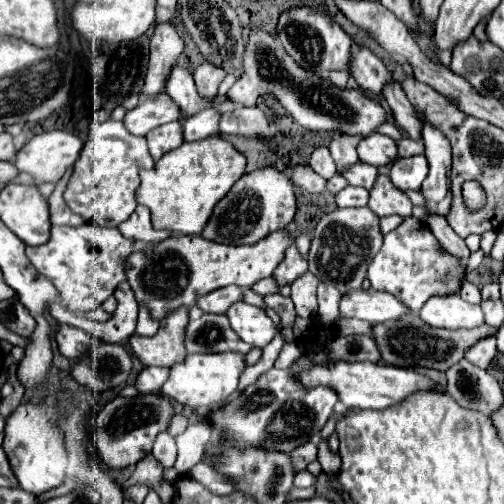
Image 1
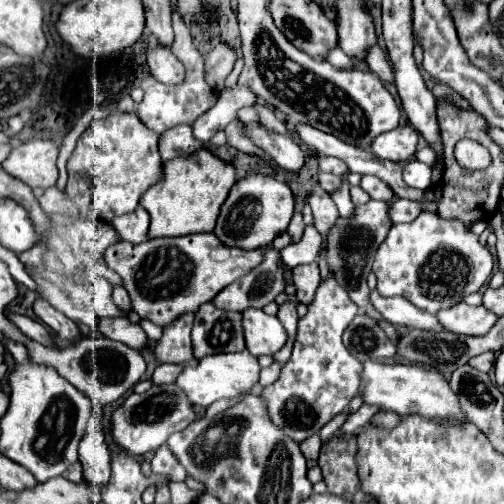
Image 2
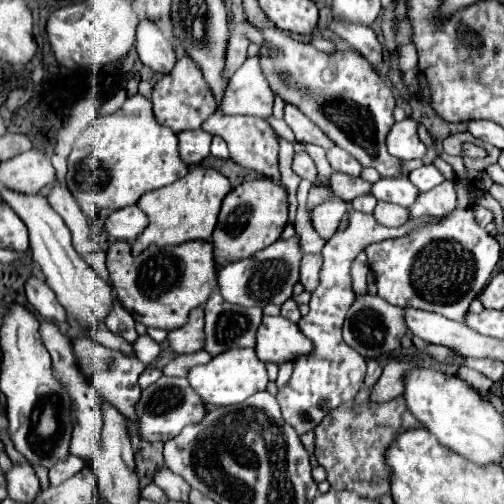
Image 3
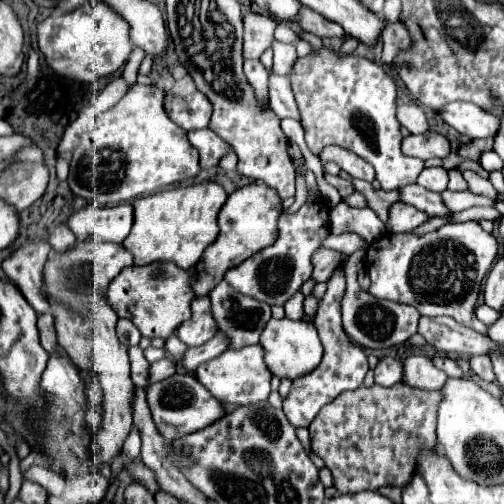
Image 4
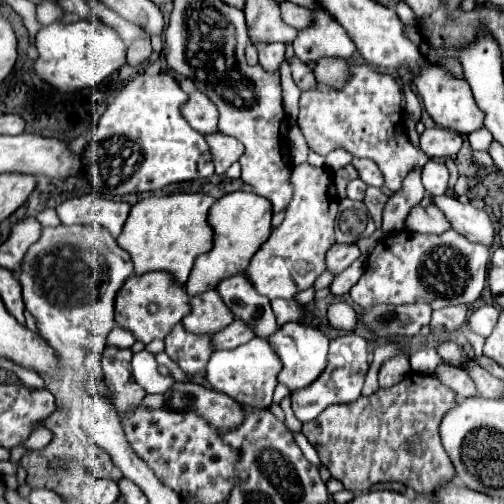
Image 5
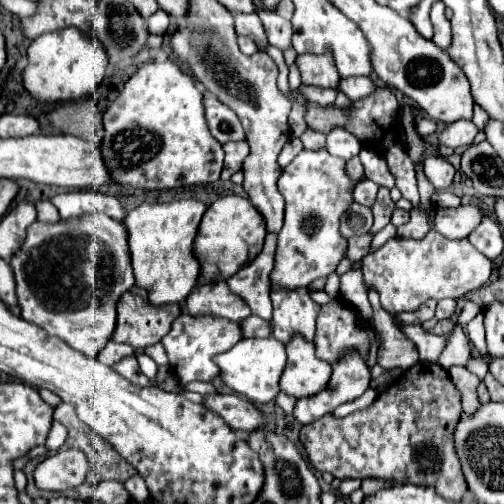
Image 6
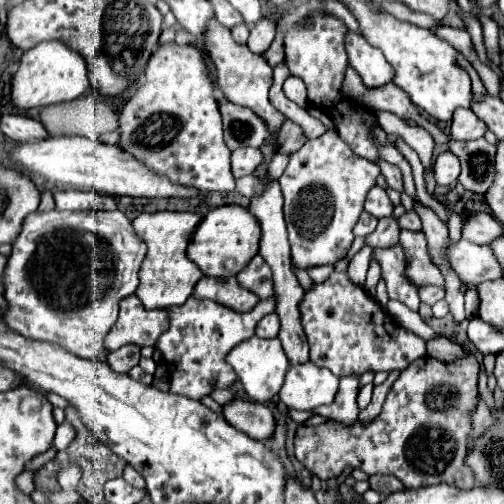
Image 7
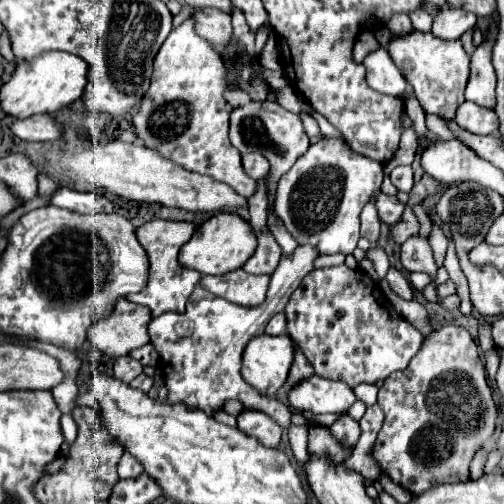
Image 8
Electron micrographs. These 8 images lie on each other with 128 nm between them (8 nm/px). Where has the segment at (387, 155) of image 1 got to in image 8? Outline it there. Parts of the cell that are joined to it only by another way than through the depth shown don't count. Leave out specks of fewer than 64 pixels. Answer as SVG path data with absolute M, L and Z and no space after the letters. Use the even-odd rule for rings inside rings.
M474 102L460 104L454 120L466 132L474 132L474 134L480 134L480 136L492 134L498 128L498 116L496 116L496 112L480 108Z

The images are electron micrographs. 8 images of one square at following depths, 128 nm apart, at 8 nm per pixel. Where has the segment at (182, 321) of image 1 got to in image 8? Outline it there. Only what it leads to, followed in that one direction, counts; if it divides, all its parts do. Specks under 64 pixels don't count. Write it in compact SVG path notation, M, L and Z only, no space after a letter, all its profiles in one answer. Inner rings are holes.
M242 268L222 276L202 276L200 286L238 306L258 306L266 298L270 276L254 276Z

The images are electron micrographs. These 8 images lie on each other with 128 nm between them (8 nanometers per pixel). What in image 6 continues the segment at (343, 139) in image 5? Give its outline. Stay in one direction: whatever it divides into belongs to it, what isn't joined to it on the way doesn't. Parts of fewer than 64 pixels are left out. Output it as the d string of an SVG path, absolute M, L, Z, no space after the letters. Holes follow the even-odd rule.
M378 86L370 96L364 96L356 102L350 104L350 108L338 108L336 104L330 106L320 106L316 102L308 102L306 104L306 124L314 130L314 132L322 132L322 134L330 134L334 128L344 128L350 134L354 134L358 138L358 142L362 146L372 146L376 150L380 150L386 156L386 164L388 170L392 172L394 180L396 180L396 188L402 192L402 198L410 200L412 206L420 204L418 198L418 186L416 186L416 170L414 164L406 152L406 148L402 146L400 140L400 124L398 124L398 100L394 96L394 92L388 86Z

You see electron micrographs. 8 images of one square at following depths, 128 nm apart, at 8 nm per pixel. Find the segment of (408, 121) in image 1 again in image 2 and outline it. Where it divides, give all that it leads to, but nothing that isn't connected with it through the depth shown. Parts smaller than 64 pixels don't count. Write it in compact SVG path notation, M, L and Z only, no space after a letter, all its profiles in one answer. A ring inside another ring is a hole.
M380 46L370 48L366 62L368 62L368 68L370 68L376 76L380 76L380 80L384 80L386 84L394 84L394 80L392 80L392 64L388 62L388 58L386 58L386 54L382 52Z

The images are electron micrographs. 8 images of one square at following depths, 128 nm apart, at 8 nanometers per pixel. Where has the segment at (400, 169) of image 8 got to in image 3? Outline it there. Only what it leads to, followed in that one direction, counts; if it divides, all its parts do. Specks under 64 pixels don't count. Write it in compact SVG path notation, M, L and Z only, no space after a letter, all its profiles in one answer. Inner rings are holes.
M342 148L328 150L326 158L328 158L332 170L336 170L336 172L344 172L348 176L358 176L360 170L362 170L362 166L346 150L342 150Z

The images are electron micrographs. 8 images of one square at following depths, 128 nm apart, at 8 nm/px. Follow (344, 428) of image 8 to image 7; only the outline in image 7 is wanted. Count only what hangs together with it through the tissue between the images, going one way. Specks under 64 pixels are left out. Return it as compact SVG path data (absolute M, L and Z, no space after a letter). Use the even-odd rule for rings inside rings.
M342 376L336 400L328 406L320 406L314 414L326 416L330 420L338 420L342 424L352 424L358 418L358 392L360 392L360 376Z

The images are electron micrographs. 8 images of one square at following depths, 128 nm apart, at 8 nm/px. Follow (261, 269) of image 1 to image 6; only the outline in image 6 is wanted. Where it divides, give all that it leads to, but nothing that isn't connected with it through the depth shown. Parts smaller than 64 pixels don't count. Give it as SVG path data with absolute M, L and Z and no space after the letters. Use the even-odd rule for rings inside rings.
M132 286L132 292L126 292L124 296L120 296L118 322L116 322L116 330L112 334L112 340L126 342L134 348L146 348L150 344L156 344L162 340L164 334L170 332L170 326L180 316L180 312L182 312L180 304L164 304L164 306L150 304L148 292L140 286Z

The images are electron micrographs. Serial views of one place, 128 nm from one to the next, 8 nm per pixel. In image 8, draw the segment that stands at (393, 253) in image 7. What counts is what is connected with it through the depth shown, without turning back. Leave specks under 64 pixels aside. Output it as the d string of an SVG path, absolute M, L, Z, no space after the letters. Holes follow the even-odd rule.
M390 268L388 274L386 274L386 280L388 280L388 284L390 284L390 288L392 288L394 294L398 294L404 300L412 300L412 286L402 276L402 272L398 272L396 268Z

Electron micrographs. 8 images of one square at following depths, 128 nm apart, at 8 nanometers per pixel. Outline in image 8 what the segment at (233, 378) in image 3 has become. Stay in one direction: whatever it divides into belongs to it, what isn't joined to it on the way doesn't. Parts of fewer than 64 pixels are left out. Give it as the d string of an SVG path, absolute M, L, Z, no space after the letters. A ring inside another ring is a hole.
M282 336L252 338L242 352L242 376L264 396L274 396L288 378L292 364L292 340Z

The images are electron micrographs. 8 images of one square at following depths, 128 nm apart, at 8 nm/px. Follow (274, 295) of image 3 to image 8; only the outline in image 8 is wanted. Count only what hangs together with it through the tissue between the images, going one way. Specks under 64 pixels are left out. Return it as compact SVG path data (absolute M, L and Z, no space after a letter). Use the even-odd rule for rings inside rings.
M320 138L316 144L308 148L304 156L296 160L296 164L278 180L278 190L274 198L274 208L278 218L284 222L286 230L300 246L314 246L320 256L322 254L352 254L360 238L360 212L364 204L370 202L372 194L380 190L382 184L382 164L376 160L368 160L358 152L352 152L342 138Z

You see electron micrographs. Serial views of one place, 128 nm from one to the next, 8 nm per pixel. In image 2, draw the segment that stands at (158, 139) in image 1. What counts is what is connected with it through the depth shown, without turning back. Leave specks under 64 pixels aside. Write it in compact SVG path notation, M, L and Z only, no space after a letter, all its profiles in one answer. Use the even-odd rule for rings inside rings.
M176 126L160 134L160 158L172 160L176 156L186 156L200 148L200 142L192 136L190 126Z

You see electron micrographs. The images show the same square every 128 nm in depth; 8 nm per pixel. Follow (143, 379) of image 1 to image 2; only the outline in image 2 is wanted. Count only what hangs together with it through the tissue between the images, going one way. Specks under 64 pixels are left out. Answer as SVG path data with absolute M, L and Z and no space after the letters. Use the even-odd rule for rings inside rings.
M160 364L154 374L152 374L152 384L160 386L160 384L172 384L176 380L176 376L180 374L182 366L176 364Z

